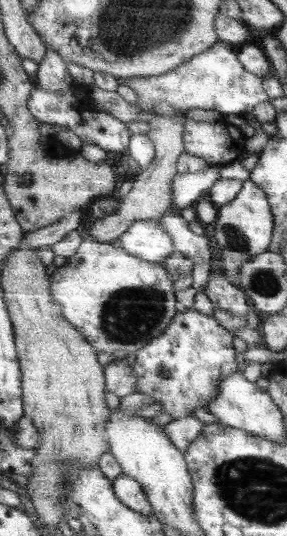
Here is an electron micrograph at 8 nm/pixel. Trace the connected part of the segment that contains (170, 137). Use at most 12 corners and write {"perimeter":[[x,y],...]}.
{"perimeter":[[148,113],[155,160],[140,170],[119,211],[90,235],[111,244],[138,220],[174,206],[185,126]]}

